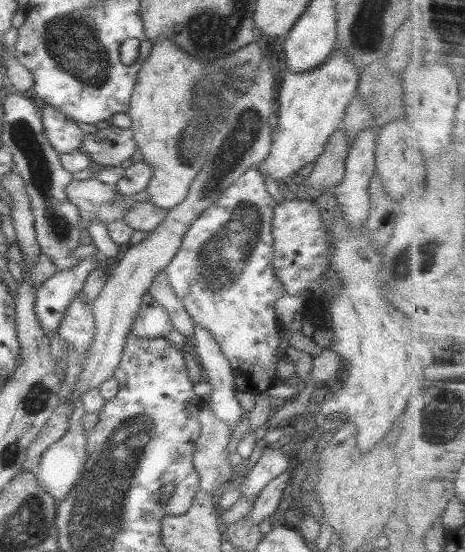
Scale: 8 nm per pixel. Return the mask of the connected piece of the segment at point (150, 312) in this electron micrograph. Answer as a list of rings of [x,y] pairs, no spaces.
[[[144,295],[132,333],[139,338],[164,338],[172,329],[166,309],[152,296]]]

